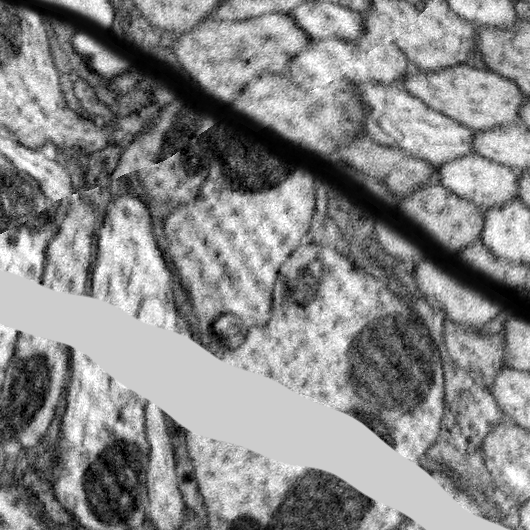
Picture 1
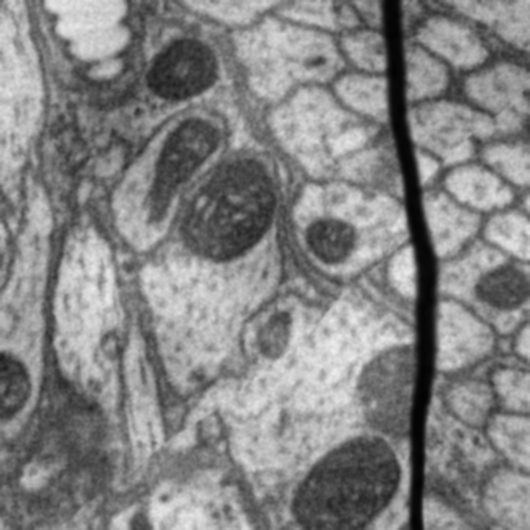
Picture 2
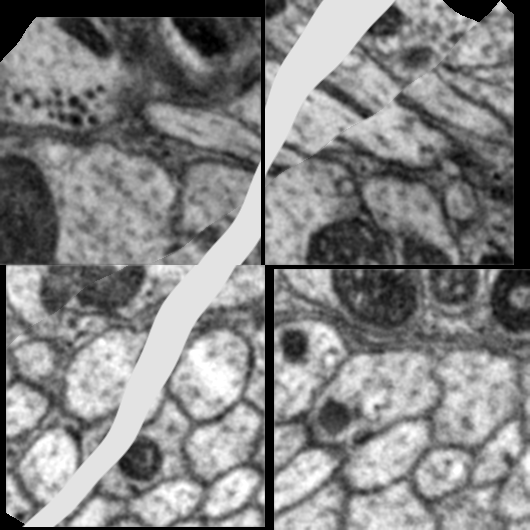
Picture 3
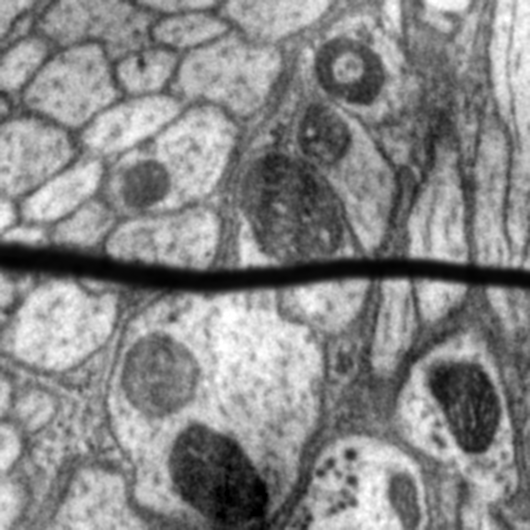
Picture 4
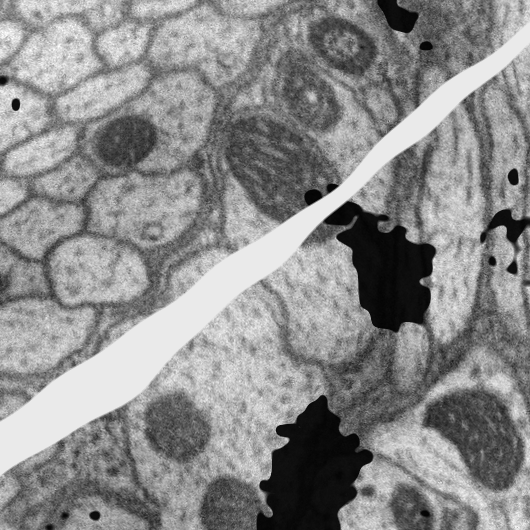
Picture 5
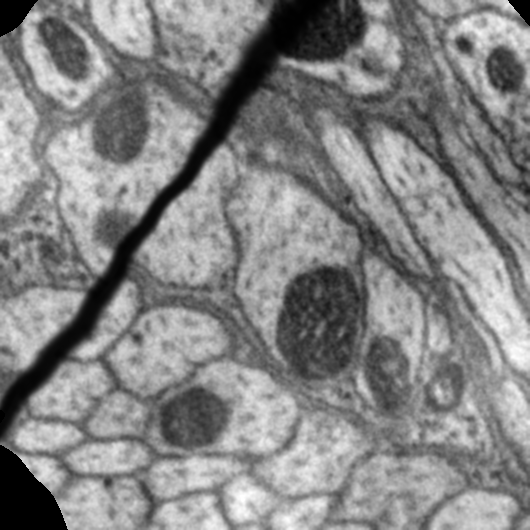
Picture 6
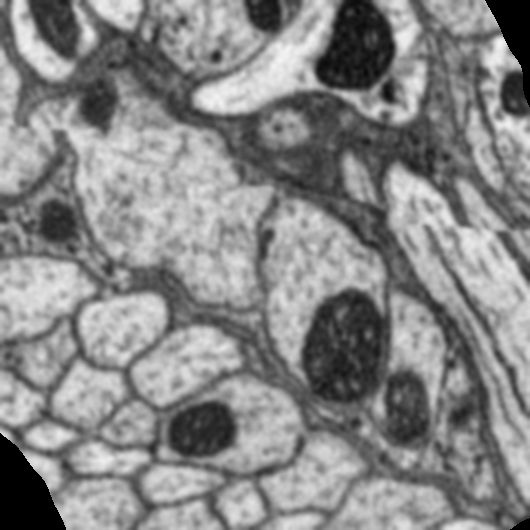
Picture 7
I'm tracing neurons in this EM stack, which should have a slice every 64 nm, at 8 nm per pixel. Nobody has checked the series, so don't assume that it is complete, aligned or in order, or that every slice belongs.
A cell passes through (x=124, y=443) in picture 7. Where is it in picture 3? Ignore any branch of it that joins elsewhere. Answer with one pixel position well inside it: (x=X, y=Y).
(x=279, y=443)

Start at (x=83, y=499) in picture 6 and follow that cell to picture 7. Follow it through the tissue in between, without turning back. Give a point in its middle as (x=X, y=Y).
(x=91, y=514)

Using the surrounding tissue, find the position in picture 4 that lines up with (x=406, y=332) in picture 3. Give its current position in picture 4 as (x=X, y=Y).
(x=260, y=156)

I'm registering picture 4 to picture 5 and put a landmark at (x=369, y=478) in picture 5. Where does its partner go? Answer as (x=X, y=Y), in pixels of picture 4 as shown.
(x=363, y=455)

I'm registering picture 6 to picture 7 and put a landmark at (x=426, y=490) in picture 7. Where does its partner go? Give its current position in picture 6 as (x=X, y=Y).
(x=420, y=467)

